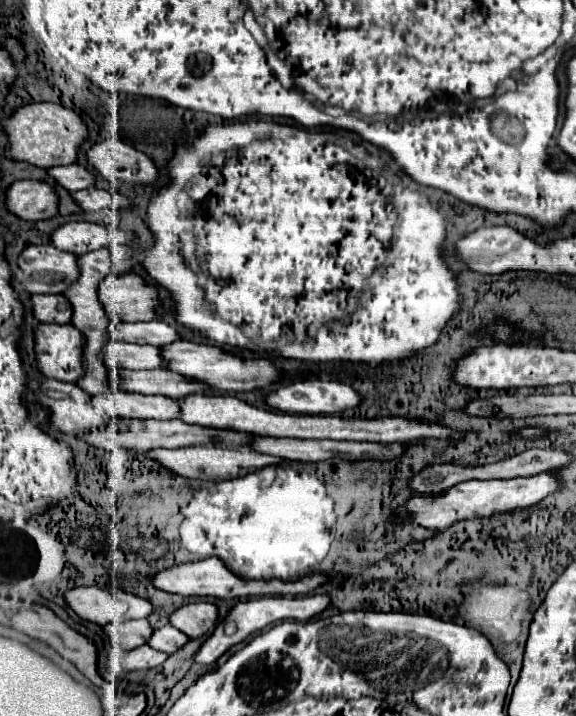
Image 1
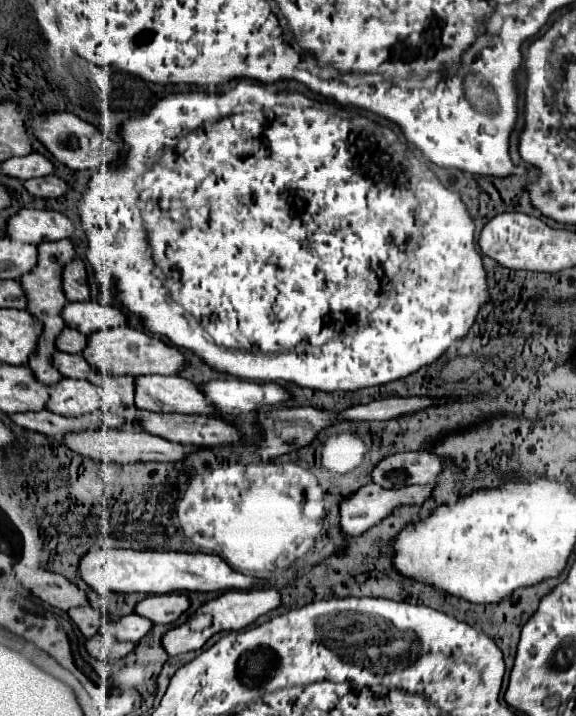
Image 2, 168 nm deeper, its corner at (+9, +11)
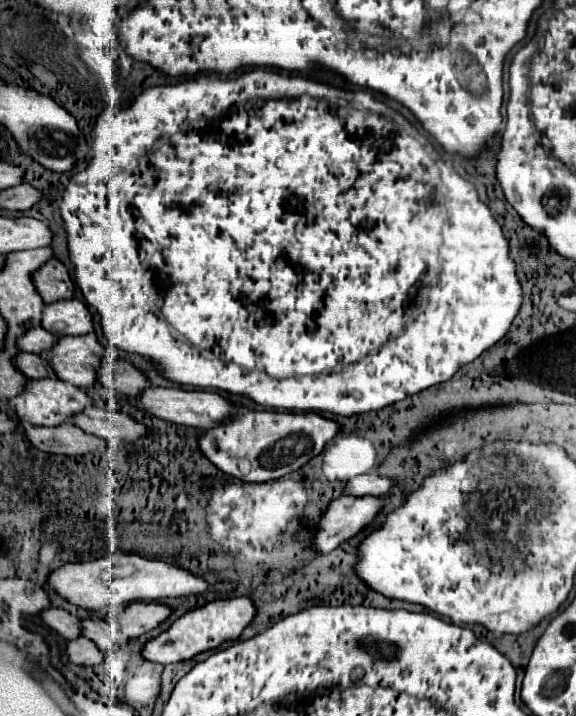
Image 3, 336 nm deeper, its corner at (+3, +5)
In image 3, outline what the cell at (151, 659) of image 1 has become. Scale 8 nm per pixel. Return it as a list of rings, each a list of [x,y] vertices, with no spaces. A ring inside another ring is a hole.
[[[85,636],[69,642],[67,652],[69,652],[69,660],[75,664],[81,664],[81,666],[101,664],[105,658],[105,654],[95,644],[91,644],[91,640],[87,640]]]

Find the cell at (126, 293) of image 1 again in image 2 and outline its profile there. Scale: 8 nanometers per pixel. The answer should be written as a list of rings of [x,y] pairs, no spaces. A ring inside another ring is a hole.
[[[81,258],[71,260],[61,272],[61,288],[69,302],[85,302],[97,296],[97,282],[93,282],[91,274],[85,268]]]

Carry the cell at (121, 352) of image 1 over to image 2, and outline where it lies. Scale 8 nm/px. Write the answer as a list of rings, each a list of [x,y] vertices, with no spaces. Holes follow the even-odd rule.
[[[65,328],[65,330],[61,330],[61,336],[57,336],[57,340],[55,340],[55,348],[61,352],[77,354],[79,350],[85,348],[85,342],[87,342],[87,336],[79,334],[73,328]]]

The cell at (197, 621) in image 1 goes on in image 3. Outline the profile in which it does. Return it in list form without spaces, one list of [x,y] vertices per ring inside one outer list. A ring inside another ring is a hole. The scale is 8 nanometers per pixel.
[[[133,602],[119,614],[119,622],[129,638],[137,638],[157,628],[171,614],[173,610],[159,602]]]

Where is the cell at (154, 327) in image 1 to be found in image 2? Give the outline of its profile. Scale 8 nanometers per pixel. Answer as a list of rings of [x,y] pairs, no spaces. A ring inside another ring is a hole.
[[[91,300],[91,302],[69,302],[61,318],[65,320],[65,326],[75,328],[77,332],[89,336],[91,332],[113,328],[119,324],[125,324],[125,316],[119,308]]]

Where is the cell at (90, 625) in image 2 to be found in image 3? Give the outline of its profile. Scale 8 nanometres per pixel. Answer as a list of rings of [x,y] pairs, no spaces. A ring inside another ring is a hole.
[[[49,608],[41,614],[41,618],[67,640],[75,640],[83,634],[79,618],[67,610],[63,610],[63,608]]]

